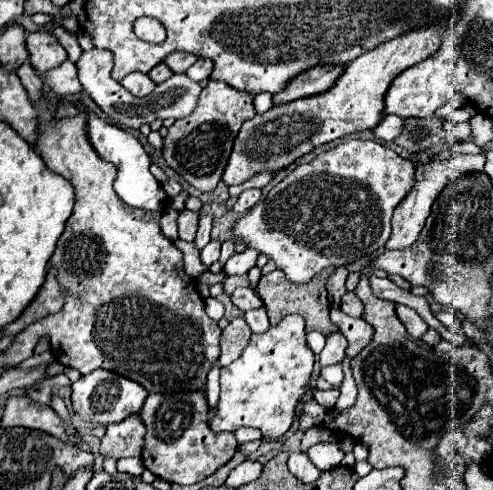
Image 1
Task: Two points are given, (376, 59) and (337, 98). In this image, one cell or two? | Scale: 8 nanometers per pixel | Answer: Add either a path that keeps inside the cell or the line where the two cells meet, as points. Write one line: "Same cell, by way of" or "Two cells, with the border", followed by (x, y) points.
Same cell, by way of (350, 91)

